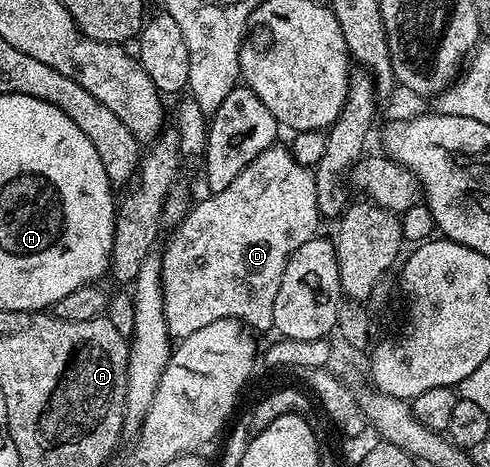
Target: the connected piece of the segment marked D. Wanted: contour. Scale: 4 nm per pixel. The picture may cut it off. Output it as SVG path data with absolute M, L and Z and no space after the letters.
M277 144L266 148L266 152L262 152L254 160L250 160L250 164L246 168L242 168L242 172L238 172L238 176L232 183L230 188L226 188L226 192L218 192L217 194L209 193L208 198L204 198L200 203L193 205L180 223L175 225L172 239L164 246L164 254L159 255L160 271L162 272L162 288L164 289L164 311L166 312L166 324L168 331L172 334L173 339L179 340L190 336L190 332L198 332L198 328L206 328L206 324L214 324L216 320L226 320L234 318L238 322L243 322L245 326L253 331L273 329L272 321L274 320L274 300L278 297L278 284L282 284L282 272L286 272L286 260L290 260L290 256L298 248L302 248L302 244L306 244L306 240L317 237L322 217L318 208L318 192L315 186L316 176L309 167L301 164L291 152L287 145Z

